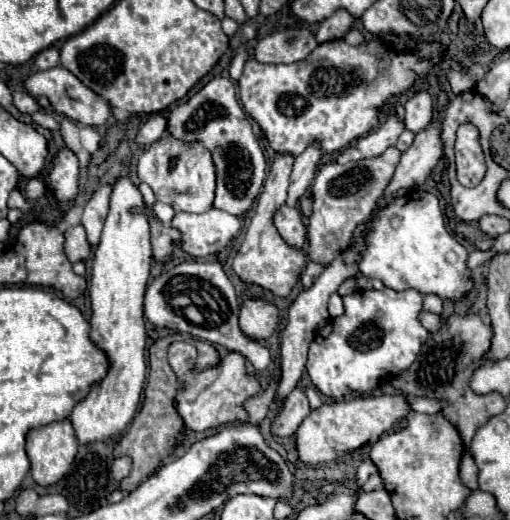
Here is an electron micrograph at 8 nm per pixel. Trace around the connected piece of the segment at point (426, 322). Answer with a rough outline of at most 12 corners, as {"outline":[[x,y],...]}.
{"outline":[[426,312],[418,314],[418,320],[428,332],[438,330],[442,318]]}

